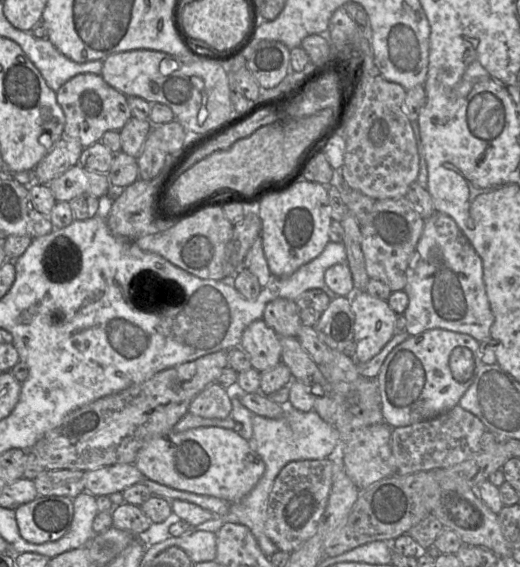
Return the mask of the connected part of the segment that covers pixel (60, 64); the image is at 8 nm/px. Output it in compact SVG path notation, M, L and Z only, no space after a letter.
M48 38L19 39L20 47L40 71L47 85L55 92L81 73L101 74L103 60L78 63L61 53Z

